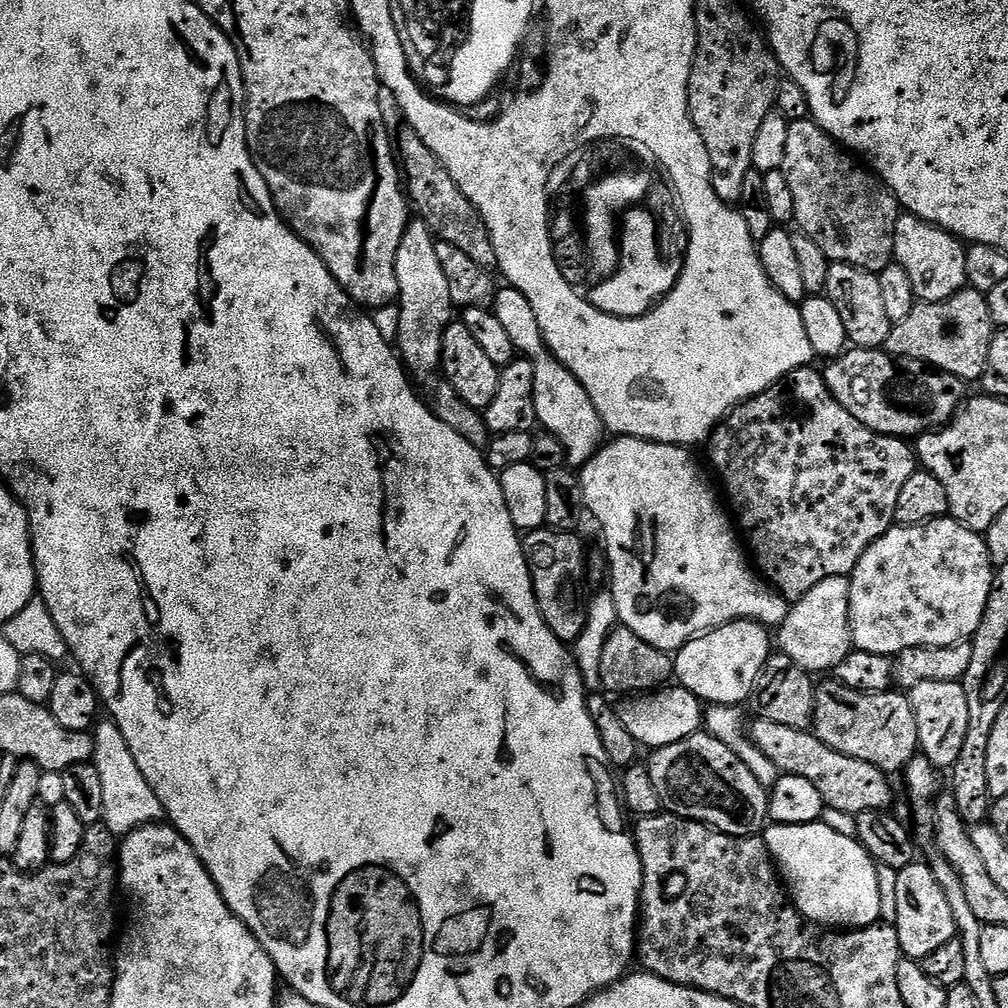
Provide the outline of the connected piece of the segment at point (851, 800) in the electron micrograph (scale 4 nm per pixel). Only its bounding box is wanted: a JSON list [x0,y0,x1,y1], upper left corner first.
[750,718,892,816]

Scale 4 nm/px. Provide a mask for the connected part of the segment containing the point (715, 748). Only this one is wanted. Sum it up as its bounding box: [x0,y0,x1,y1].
[646,730,770,836]

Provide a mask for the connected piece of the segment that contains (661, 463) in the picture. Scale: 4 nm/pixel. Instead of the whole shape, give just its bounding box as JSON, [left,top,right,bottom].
[578,436,790,654]

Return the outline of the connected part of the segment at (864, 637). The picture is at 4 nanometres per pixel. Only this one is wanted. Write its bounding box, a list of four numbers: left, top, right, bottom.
[848,518,994,658]

